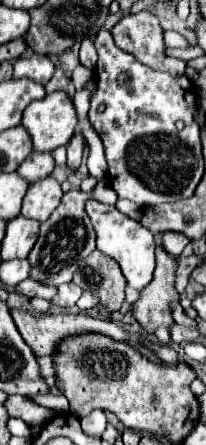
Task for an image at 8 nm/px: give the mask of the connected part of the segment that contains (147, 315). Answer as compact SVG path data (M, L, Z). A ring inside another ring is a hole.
M161 242L157 244L157 268L153 282L141 292L141 298L131 306L133 318L147 334L153 334L159 326L171 328L175 324L171 316L171 302L179 302L181 296L175 290L175 272L179 260L171 256Z

